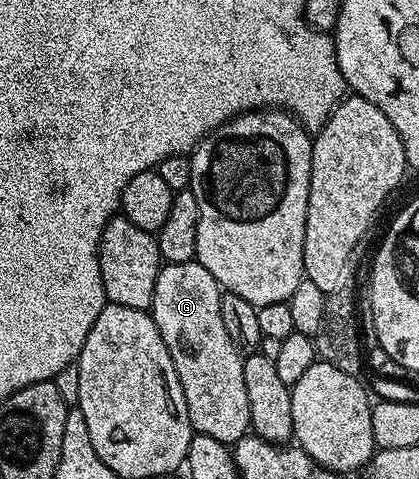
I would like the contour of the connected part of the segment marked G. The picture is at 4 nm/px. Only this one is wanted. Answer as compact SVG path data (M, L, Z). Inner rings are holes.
M196 260L164 264L154 282L150 315L158 326L158 334L162 334L162 342L166 342L166 350L170 350L174 370L182 382L182 394L186 394L186 410L190 414L193 433L201 432L232 446L237 440L249 435L252 423L250 401L246 398L246 382L242 378L244 356L241 349L230 342L230 334L226 334L226 325L222 322L221 295L222 289L214 274L210 274L210 270L206 270L206 266Z

